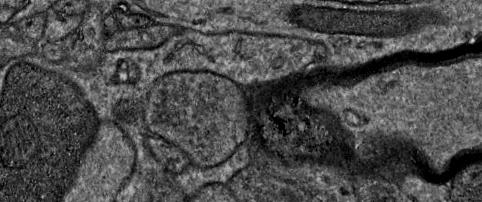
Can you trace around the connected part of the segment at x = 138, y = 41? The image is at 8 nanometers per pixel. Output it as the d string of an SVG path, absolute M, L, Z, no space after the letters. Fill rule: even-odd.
M157 23L140 28L121 28L119 31L107 35L104 49L111 52L119 49L156 48L180 30L182 29L172 25Z

